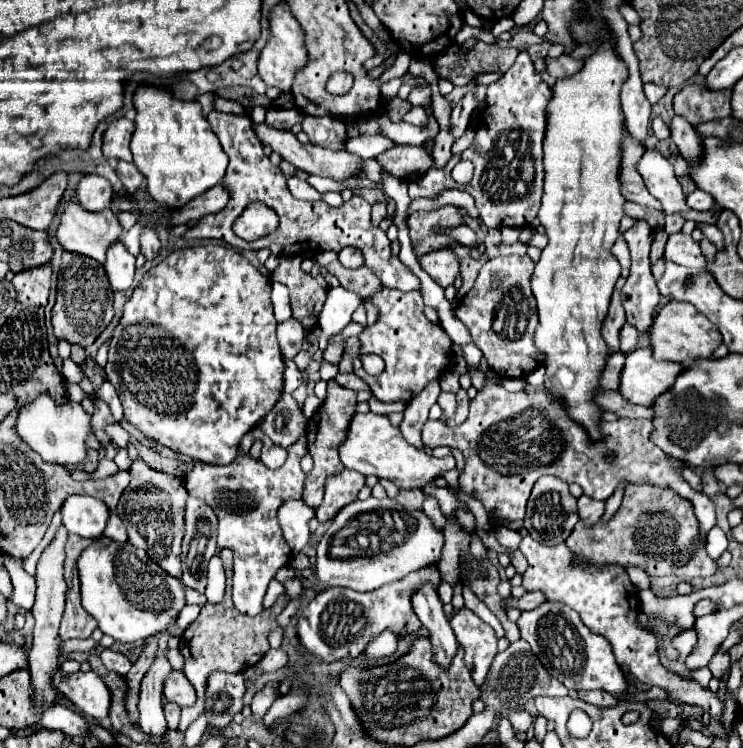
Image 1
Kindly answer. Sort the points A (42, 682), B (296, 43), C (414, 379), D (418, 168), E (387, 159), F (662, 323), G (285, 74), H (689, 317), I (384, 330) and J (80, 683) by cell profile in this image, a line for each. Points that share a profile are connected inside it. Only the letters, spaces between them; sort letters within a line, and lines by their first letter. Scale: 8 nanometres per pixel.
A
B G
C I
D E
F H
J

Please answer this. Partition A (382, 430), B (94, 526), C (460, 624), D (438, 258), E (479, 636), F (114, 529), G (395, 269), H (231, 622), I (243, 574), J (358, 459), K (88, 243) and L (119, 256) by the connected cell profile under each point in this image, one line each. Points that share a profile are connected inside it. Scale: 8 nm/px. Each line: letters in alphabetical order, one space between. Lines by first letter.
A J
B
C E
D
F
G
H
I
K
L

